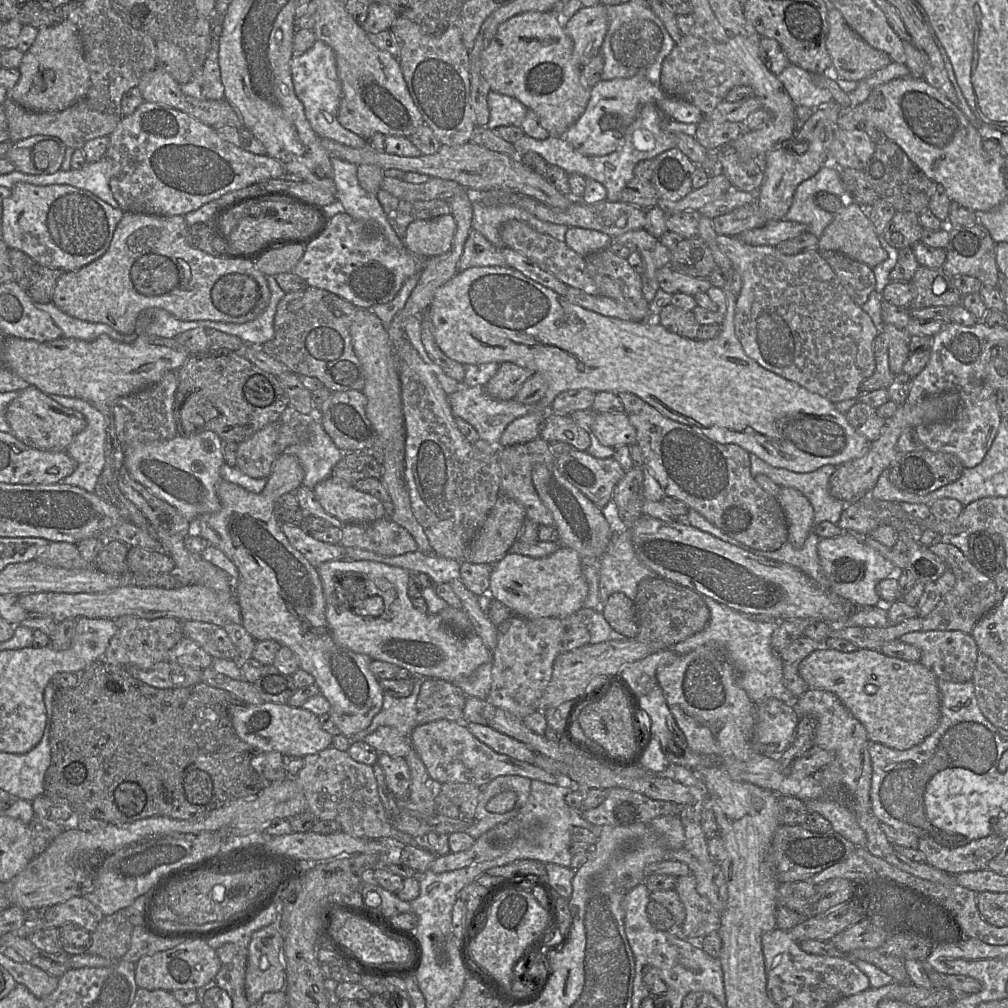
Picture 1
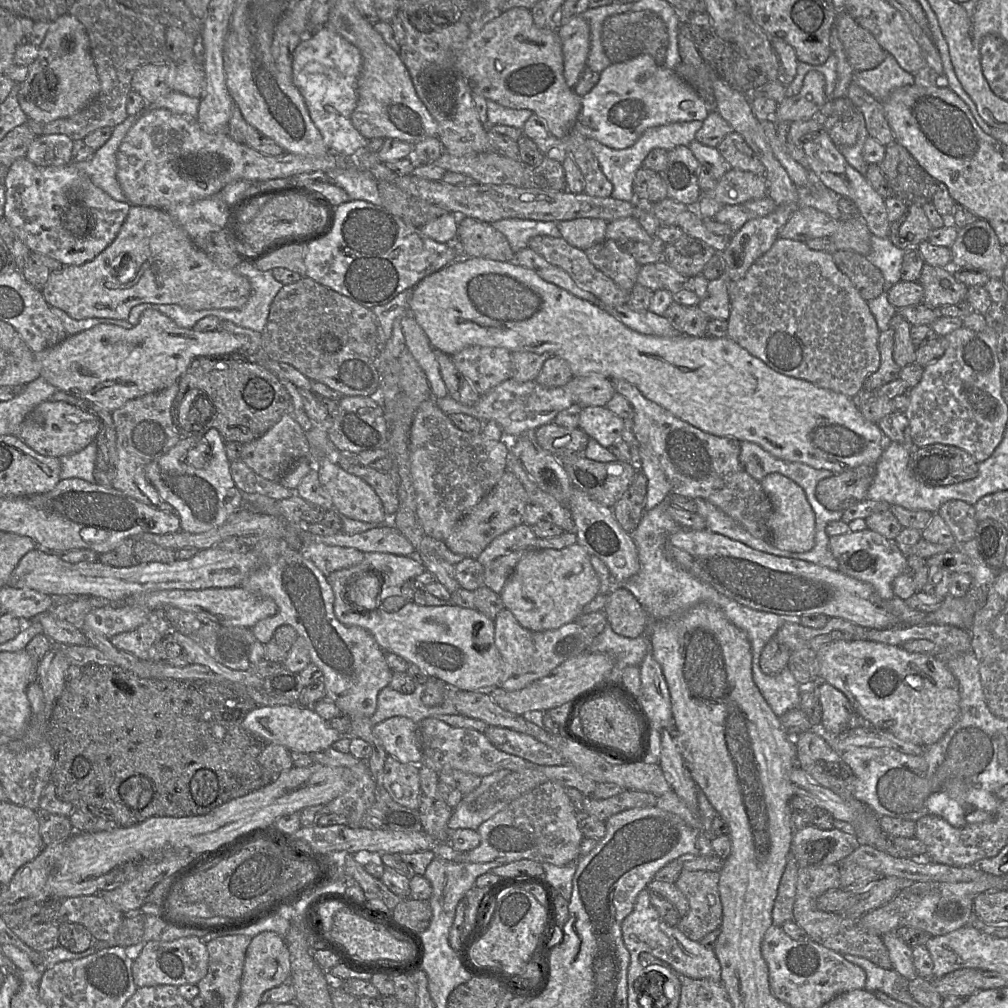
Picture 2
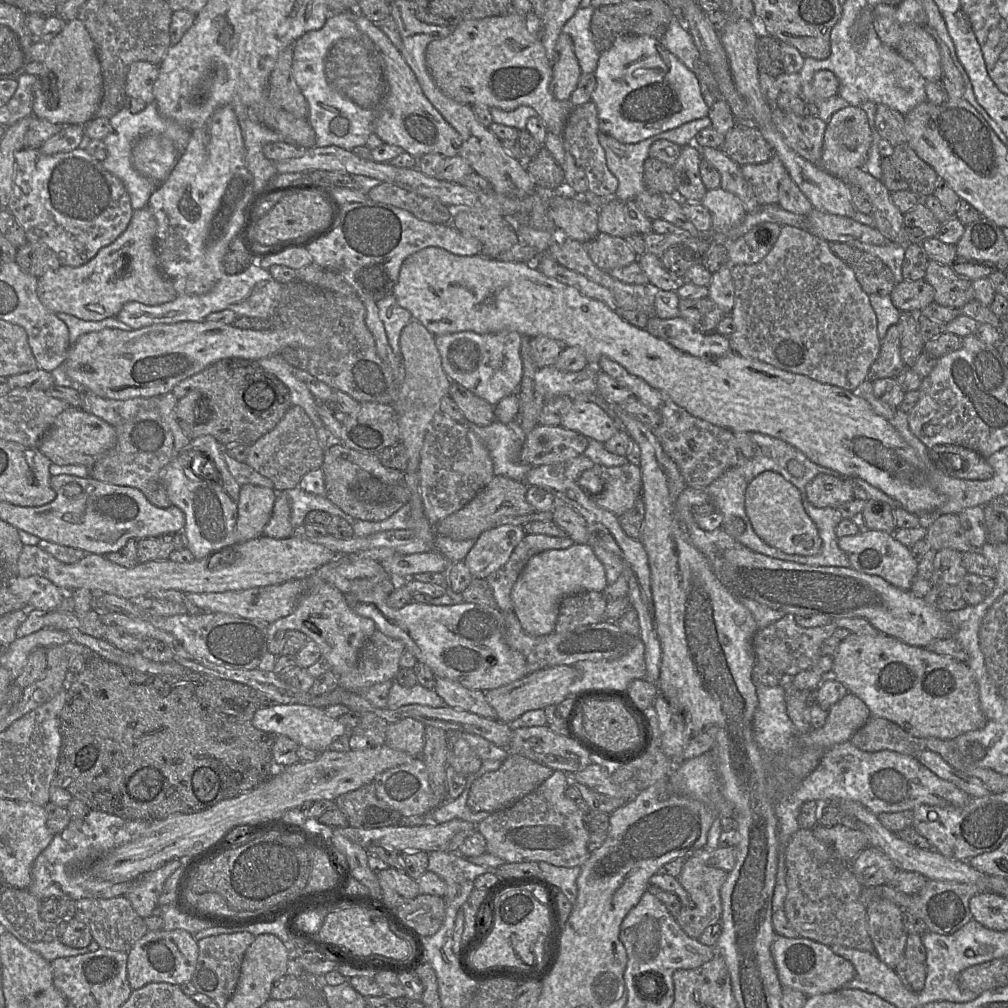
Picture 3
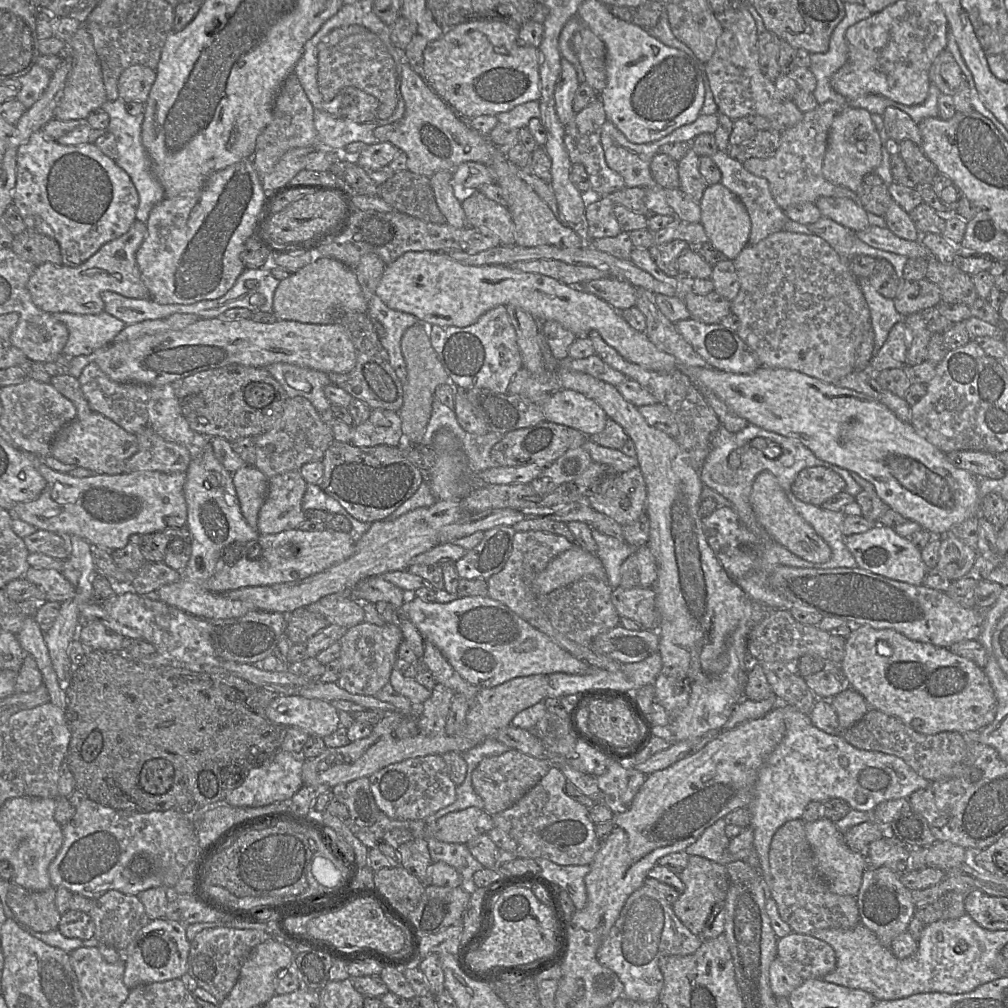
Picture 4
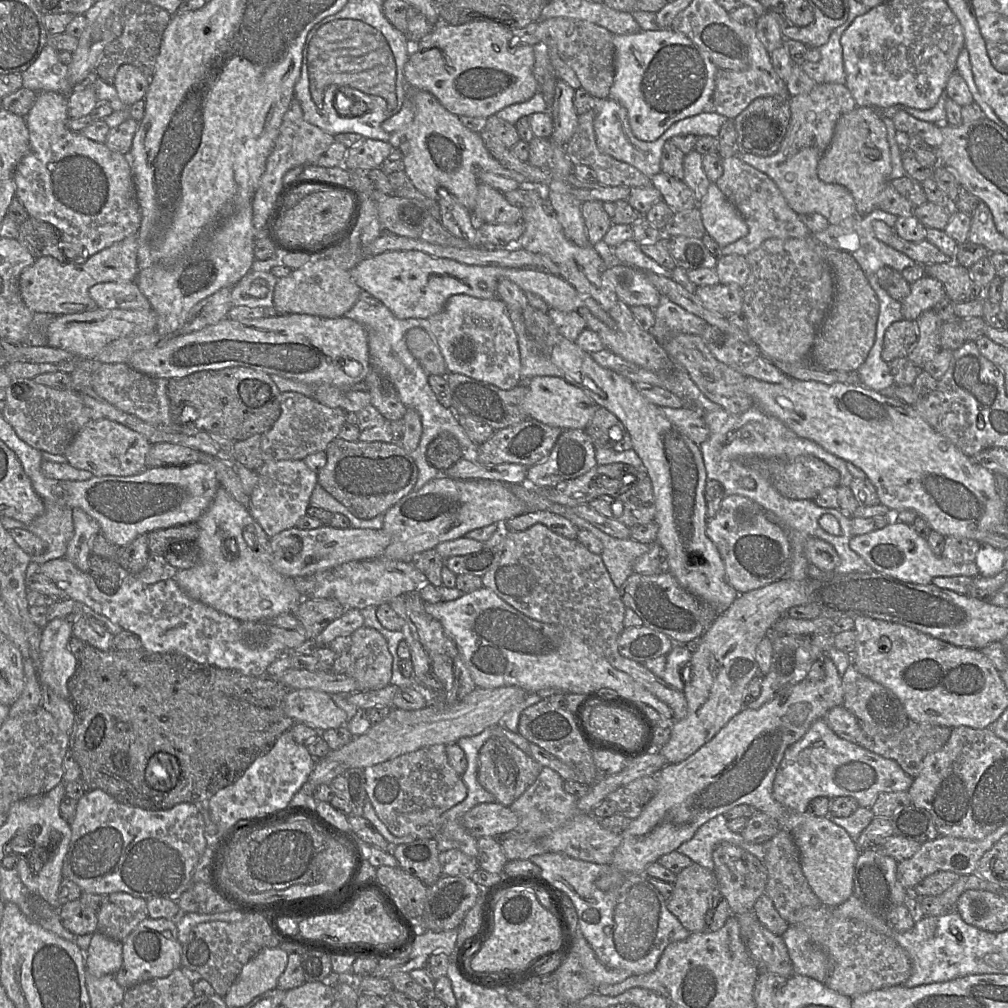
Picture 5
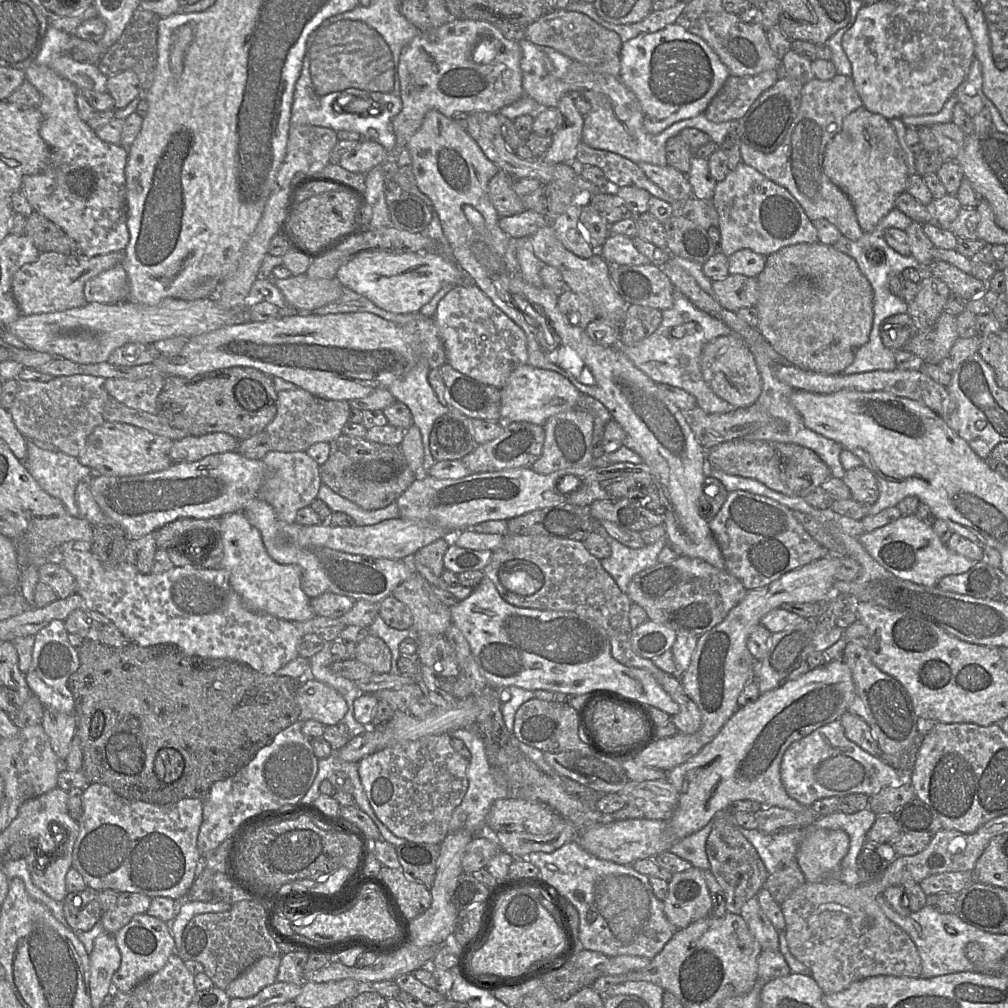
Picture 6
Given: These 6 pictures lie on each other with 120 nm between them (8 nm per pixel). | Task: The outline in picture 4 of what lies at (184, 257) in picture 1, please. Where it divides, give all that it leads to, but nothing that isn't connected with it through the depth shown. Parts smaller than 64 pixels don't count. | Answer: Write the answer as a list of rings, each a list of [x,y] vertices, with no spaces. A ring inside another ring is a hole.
[[[135,220],[129,230],[117,239],[107,242],[84,263],[76,267],[43,263],[33,271],[28,281],[28,290],[33,303],[48,313],[67,312],[73,314],[99,314],[104,312],[104,302],[101,294],[104,291],[116,292],[127,298],[150,299],[150,293],[144,284],[136,262],[136,253],[147,235],[147,224]]]

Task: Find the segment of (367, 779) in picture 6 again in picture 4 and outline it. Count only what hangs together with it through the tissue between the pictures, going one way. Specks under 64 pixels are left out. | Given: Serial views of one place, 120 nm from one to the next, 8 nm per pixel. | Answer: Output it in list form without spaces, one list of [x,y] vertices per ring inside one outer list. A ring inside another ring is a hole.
[[[441,755],[410,758],[391,764],[369,776],[371,792],[379,809],[391,819],[420,820],[452,804],[456,799],[456,785],[448,775]]]

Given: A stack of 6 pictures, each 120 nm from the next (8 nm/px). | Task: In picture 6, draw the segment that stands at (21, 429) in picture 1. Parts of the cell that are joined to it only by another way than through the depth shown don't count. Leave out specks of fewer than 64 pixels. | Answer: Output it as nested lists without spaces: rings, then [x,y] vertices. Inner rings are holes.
[[[105,422],[87,438],[85,448],[77,457],[94,475],[127,477],[158,472],[173,464],[170,449],[174,441],[163,436],[120,422]]]

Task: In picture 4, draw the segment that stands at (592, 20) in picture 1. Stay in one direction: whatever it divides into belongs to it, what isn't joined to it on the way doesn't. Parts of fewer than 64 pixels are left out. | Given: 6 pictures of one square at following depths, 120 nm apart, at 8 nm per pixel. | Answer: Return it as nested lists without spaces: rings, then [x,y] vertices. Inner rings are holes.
[[[561,58],[561,73],[554,89],[555,111],[563,126],[575,115],[573,99],[579,86],[576,70],[572,63]]]

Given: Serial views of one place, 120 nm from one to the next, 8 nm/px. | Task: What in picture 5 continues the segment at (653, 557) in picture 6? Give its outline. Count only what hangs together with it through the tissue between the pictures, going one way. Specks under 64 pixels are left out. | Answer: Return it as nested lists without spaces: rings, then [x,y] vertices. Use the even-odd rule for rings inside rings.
[[[550,501],[550,510],[569,519],[579,529],[593,533],[603,544],[601,558],[607,568],[614,585],[619,589],[627,578],[634,573],[635,560],[650,549],[649,544],[640,543],[631,538],[620,539],[612,537],[599,528],[571,512],[570,506]]]

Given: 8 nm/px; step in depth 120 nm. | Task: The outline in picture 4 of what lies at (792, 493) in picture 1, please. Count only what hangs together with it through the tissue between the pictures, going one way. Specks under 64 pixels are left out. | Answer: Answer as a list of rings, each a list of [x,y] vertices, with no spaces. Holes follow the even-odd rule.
[[[769,471],[757,475],[750,494],[750,504],[759,524],[779,545],[792,554],[812,563],[824,563],[831,558],[829,545],[794,509],[776,477]]]

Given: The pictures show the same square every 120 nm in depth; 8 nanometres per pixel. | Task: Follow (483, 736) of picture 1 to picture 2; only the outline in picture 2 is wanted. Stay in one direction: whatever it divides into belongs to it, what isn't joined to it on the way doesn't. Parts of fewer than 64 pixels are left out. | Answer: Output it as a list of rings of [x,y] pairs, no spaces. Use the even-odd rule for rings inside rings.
[[[488,726],[484,734],[497,749],[534,764],[542,766],[568,764],[559,752],[530,735],[497,726]]]

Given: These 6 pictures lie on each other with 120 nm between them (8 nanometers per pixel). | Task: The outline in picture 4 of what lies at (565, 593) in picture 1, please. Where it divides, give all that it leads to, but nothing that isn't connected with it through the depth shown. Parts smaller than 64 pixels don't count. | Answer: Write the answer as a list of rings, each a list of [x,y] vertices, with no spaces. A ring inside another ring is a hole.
[[[578,545],[555,557],[533,580],[533,592],[548,594],[585,576],[608,582],[606,570],[595,553]]]

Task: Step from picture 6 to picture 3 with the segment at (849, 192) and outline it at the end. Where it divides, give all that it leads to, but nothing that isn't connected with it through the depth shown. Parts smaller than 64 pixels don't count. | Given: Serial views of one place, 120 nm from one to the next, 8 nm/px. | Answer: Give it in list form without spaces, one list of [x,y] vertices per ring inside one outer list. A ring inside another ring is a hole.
[[[847,106],[834,113],[826,122],[820,166],[830,175],[845,179],[850,170],[862,168],[871,143],[872,133],[867,114],[860,106]]]

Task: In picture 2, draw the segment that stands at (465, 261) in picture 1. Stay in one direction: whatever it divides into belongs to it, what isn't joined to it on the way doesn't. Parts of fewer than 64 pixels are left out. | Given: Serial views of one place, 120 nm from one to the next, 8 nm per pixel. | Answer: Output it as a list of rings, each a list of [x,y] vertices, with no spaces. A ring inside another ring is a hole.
[[[461,217],[458,221],[459,252],[462,257],[513,262],[515,253],[506,237],[490,223]]]

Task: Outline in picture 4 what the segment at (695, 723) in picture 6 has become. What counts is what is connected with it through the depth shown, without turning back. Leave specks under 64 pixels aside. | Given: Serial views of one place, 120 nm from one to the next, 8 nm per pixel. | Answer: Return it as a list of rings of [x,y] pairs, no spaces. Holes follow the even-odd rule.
[[[516,532],[512,552],[505,566],[487,580],[488,596],[506,605],[574,657],[595,668],[615,672],[621,668],[622,663],[599,654],[591,648],[591,642],[597,635],[620,623],[620,616],[611,600],[613,588],[608,582],[585,576],[545,595],[537,595],[533,592],[532,583],[535,577],[555,557],[575,545],[575,542],[570,542],[564,536],[550,532]]]

